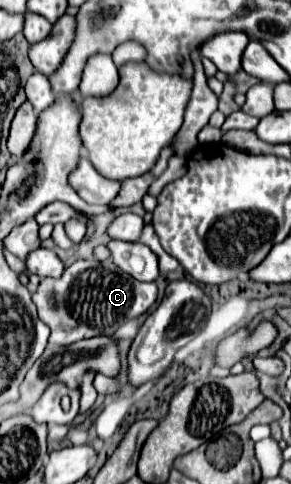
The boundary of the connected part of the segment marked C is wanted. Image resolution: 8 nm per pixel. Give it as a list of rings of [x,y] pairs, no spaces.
[[[76,259],[58,279],[42,277],[38,289],[32,293],[38,317],[50,327],[50,343],[54,345],[70,345],[96,335],[112,335],[122,321],[144,315],[156,303],[156,297],[156,283],[136,281],[122,273],[112,261],[100,263],[96,259]]]

